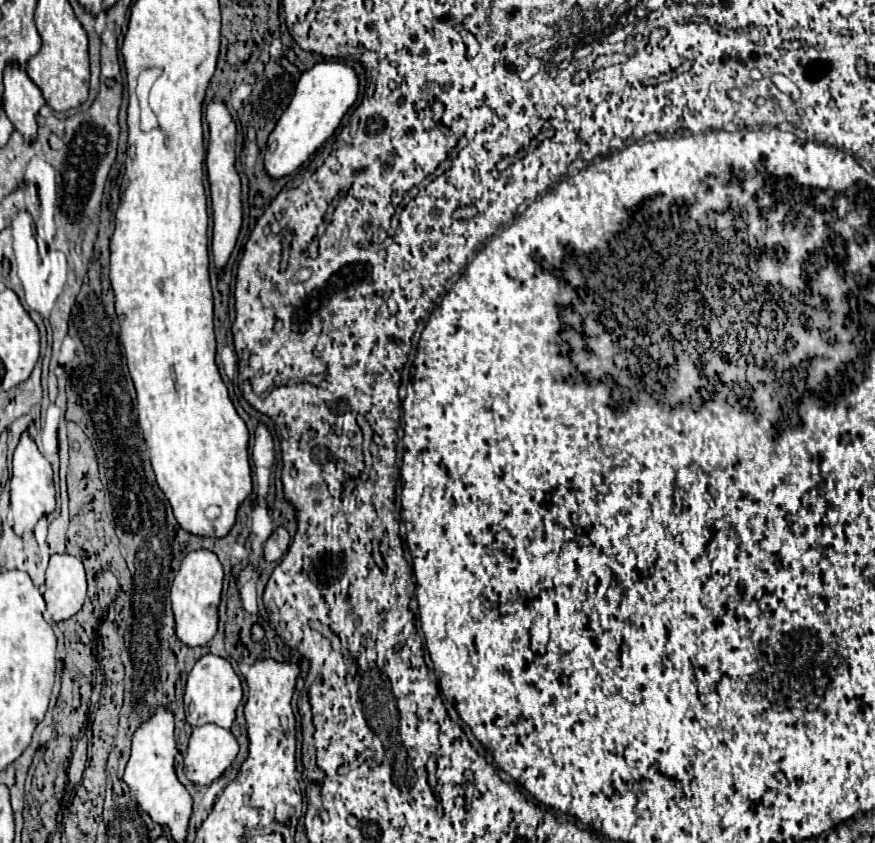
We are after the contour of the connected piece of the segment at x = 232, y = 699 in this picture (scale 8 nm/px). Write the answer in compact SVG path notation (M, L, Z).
M209 653L195 663L195 667L191 669L191 673L187 677L187 687L185 687L187 723L191 727L205 725L205 723L215 723L223 729L231 729L231 725L235 721L235 715L237 715L237 707L241 705L241 699L243 699L241 681L239 681L237 673L233 671L231 663L223 657L217 657L217 655Z

